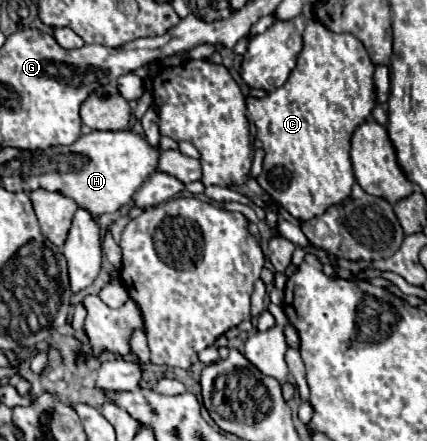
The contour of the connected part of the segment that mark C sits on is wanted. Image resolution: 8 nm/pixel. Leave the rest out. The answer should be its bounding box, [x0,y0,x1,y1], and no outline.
[246,19,376,221]

